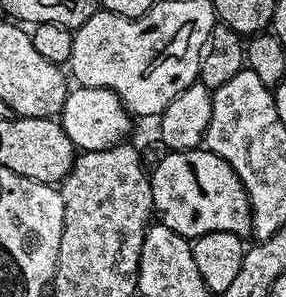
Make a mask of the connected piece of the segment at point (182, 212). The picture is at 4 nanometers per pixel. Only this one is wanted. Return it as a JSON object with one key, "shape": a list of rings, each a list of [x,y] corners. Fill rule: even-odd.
{"shape":[[[207,149],[194,151],[168,151],[156,163],[156,168],[151,168],[152,180],[152,210],[155,218],[166,229],[181,235],[189,241],[202,237],[206,233],[234,233],[241,237],[252,235],[252,206],[248,200],[246,189],[234,173],[234,169],[222,157]]]}

